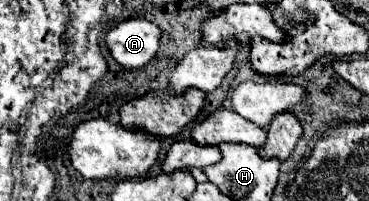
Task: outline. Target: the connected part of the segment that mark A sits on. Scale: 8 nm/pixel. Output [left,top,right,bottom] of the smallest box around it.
[105,19,161,67]

